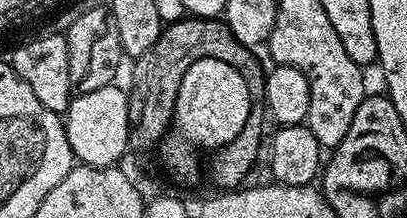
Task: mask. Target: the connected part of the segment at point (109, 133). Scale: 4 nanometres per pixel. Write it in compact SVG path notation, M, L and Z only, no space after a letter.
M112 85L95 89L95 93L74 94L63 122L67 141L74 156L87 167L111 167L120 164L125 151L130 150L129 103L130 96Z

